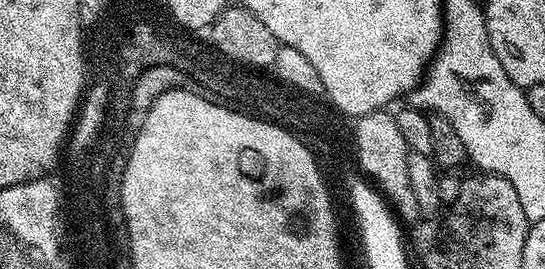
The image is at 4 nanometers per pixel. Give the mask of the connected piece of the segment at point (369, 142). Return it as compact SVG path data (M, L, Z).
M381 109L359 116L354 123L358 161L363 166L367 178L378 188L380 194L390 204L391 209L405 224L421 218L418 201L414 198L414 188L410 185L408 168L408 146L402 141L395 114Z

